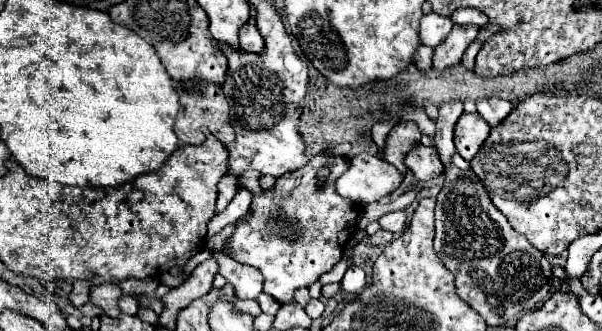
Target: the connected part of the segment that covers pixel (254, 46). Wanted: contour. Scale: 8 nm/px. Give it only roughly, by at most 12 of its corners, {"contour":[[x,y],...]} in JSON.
{"contour":[[246,23],[238,31],[244,51],[260,53],[264,39],[254,23]]}

